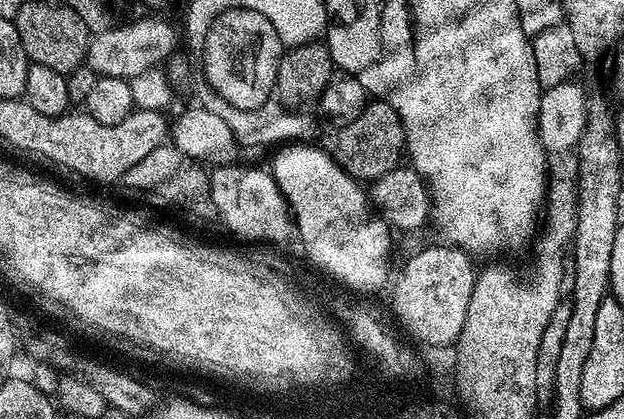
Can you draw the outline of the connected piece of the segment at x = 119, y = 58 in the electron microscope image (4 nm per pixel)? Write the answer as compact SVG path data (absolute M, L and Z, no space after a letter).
M140 18L122 26L113 26L99 29L91 37L90 47L86 50L85 65L90 66L94 69L95 74L103 78L125 78L129 80L143 72L157 69L180 46L179 31L162 18Z

